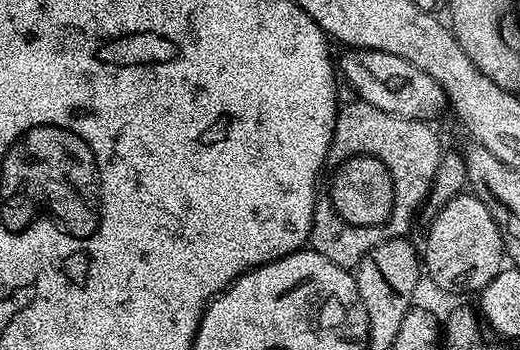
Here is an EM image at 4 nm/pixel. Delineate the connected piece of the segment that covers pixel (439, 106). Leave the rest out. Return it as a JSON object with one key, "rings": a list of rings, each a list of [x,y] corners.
{"rings":[[[348,47],[343,52],[338,57],[339,72],[357,98],[370,103],[370,107],[378,107],[378,111],[386,111],[402,119],[429,123],[435,122],[435,117],[446,109],[442,87],[438,87],[426,71],[418,71],[414,63],[406,63],[406,59],[398,59],[398,55],[390,55],[386,51]]]}

